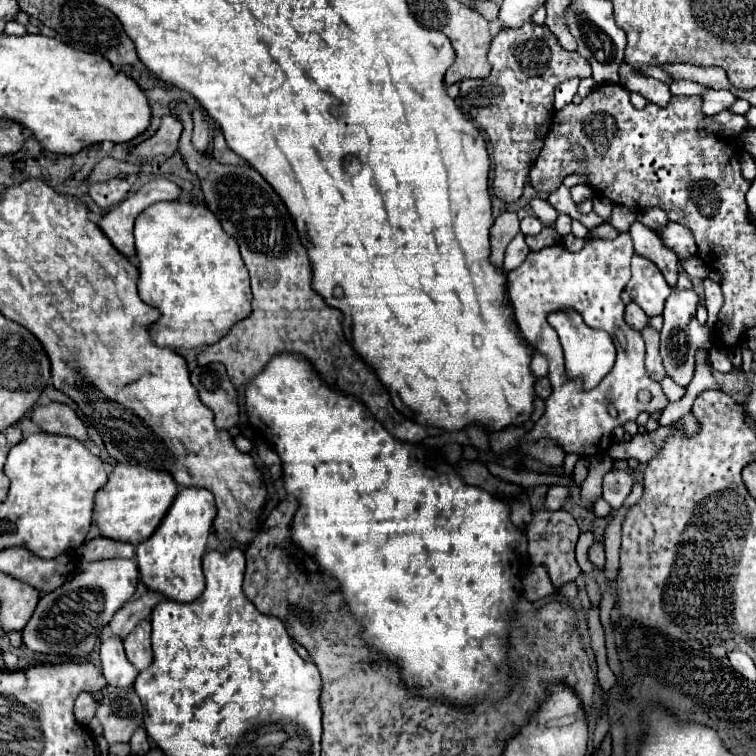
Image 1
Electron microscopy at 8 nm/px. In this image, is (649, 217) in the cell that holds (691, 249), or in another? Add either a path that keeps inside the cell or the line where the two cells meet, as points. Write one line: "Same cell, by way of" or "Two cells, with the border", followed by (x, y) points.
Two cells, with the border (656, 230), (665, 228), (670, 220)

